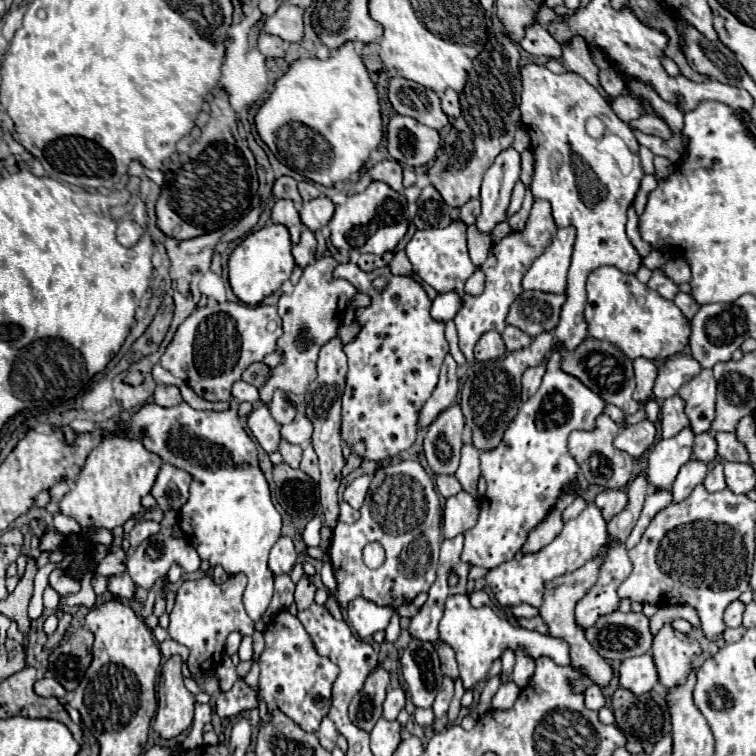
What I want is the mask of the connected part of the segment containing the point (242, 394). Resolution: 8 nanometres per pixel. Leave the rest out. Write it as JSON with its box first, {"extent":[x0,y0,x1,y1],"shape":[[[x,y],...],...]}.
{"extent":[232,380,258,404],"shape":[[[238,380],[234,386],[232,386],[232,396],[238,400],[238,402],[252,402],[256,404],[258,402],[258,388],[248,384],[248,382],[242,382]]]}

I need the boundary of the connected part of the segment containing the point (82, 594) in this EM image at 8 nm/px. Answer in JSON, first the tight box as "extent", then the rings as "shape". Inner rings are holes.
{"extent":[66,576,96,608],"shape":[[[84,576],[84,578],[80,580],[80,592],[78,592],[78,594],[68,594],[68,596],[66,596],[66,604],[70,604],[70,606],[86,606],[86,608],[92,608],[92,606],[94,606],[96,594],[94,594],[94,590],[92,590],[90,578],[92,578],[92,576]]]}

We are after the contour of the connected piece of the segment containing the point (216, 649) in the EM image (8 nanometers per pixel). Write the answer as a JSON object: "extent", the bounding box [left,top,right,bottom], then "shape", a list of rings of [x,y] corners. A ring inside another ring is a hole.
{"extent":[170,574,254,672],"shape":[[[210,574],[198,580],[186,580],[180,584],[174,600],[174,608],[170,612],[170,636],[184,644],[190,650],[188,670],[190,672],[206,672],[220,664],[224,642],[230,632],[240,632],[244,636],[254,634],[254,620],[246,614],[242,606],[242,592],[246,588],[246,576],[238,574],[228,578],[224,584],[214,584]]]}

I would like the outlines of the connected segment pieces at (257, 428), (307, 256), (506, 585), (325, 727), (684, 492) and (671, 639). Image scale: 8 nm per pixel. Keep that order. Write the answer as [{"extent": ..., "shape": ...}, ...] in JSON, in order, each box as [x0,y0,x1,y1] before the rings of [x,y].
[{"extent":[247,405,280,454],"shape":[[[266,405],[254,408],[252,414],[248,416],[247,424],[254,438],[268,454],[278,450],[280,424],[272,418],[272,414],[270,414],[270,410]]]},{"extent":[292,228,316,268],"shape":[[[304,228],[302,236],[300,236],[300,242],[292,246],[292,254],[296,258],[296,264],[300,264],[302,268],[308,266],[310,262],[314,262],[314,252],[316,252],[316,238],[314,238],[314,232]]]},{"extent":[486,504,608,606],"shape":[[[588,504],[584,508],[584,512],[572,520],[568,520],[562,528],[562,532],[552,540],[547,546],[544,546],[538,554],[524,554],[520,560],[508,560],[506,564],[500,564],[496,568],[492,568],[486,574],[486,584],[488,588],[494,592],[496,600],[502,606],[518,606],[522,602],[528,602],[532,606],[540,606],[542,602],[542,588],[546,582],[562,576],[562,574],[570,574],[576,568],[580,568],[582,564],[586,564],[600,546],[608,544],[608,532],[606,532],[606,522],[598,510],[598,506]]]},{"extent":[316,718,338,750],"shape":[[[324,718],[324,720],[322,720],[322,724],[320,724],[320,728],[318,728],[316,736],[318,736],[318,740],[320,740],[322,748],[332,750],[332,748],[336,746],[338,732],[336,732],[336,728],[334,728],[334,724],[332,724],[332,720],[330,720],[330,718]]]},{"extent":[672,458,708,502],"shape":[[[692,458],[690,462],[686,462],[686,464],[680,468],[680,472],[678,472],[678,476],[676,476],[674,484],[672,484],[674,502],[684,500],[684,498],[692,492],[692,488],[694,488],[696,484],[702,484],[704,478],[706,478],[706,472],[708,472],[708,464],[696,460],[696,458]]]},{"extent":[652,624,702,692],"shape":[[[666,624],[652,642],[652,658],[658,670],[658,680],[666,692],[684,684],[702,654],[700,644],[688,634],[676,632]]]}]

